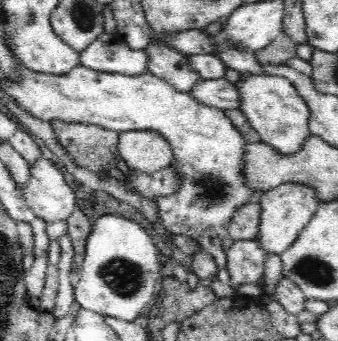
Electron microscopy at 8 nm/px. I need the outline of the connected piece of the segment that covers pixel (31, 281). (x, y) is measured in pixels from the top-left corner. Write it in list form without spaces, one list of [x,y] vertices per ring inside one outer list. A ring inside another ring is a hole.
[[[35,218],[30,226],[34,237],[34,261],[25,275],[26,291],[31,299],[39,299],[45,285],[45,276],[49,265],[48,247],[50,240],[46,234],[46,225],[42,219]]]

